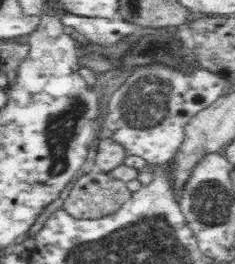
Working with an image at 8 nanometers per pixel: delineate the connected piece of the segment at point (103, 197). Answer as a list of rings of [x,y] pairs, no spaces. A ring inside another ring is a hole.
[[[93,170],[72,184],[57,210],[74,219],[97,219],[120,210],[130,197],[126,183],[109,173]]]

